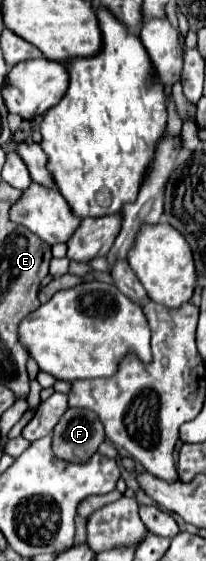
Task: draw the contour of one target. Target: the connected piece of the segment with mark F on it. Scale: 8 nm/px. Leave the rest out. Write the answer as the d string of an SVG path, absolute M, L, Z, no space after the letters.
M67 409L53 429L55 457L85 463L105 439L99 417L89 409Z

